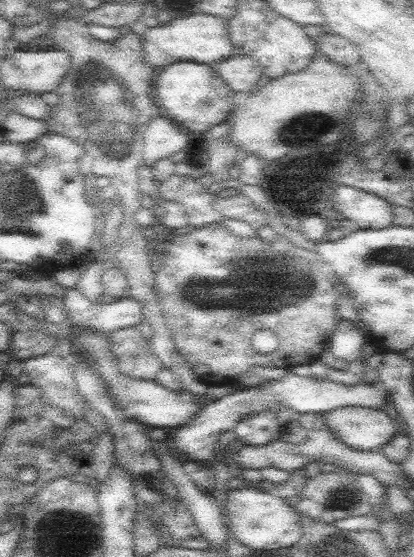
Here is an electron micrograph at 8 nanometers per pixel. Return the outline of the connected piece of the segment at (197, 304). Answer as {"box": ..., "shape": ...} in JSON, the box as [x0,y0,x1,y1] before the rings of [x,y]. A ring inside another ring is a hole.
{"box":[154,221,352,386],"shape":[[[221,221],[208,224],[206,227],[196,228],[191,233],[167,235],[165,256],[159,270],[155,274],[154,292],[158,297],[162,315],[172,333],[172,339],[175,341],[176,351],[194,367],[194,371],[198,373],[198,377],[204,380],[209,386],[235,384],[240,377],[252,372],[260,372],[266,368],[274,368],[280,372],[283,370],[289,371],[294,367],[319,359],[324,350],[329,348],[332,336],[334,336],[335,326],[338,326],[338,322],[341,319],[340,315],[336,313],[336,310],[338,310],[336,302],[342,296],[348,295],[348,298],[352,298],[350,287],[340,281],[340,276],[329,263],[323,260],[323,257],[317,252],[315,247],[312,250],[298,247],[292,241],[289,241],[288,237],[284,234],[277,234],[274,242],[269,242],[263,240],[256,232],[248,234],[235,233]],[[260,329],[270,329],[270,331],[276,333],[279,340],[279,347],[273,353],[262,355],[254,349],[252,339],[254,334],[260,331]]]}

